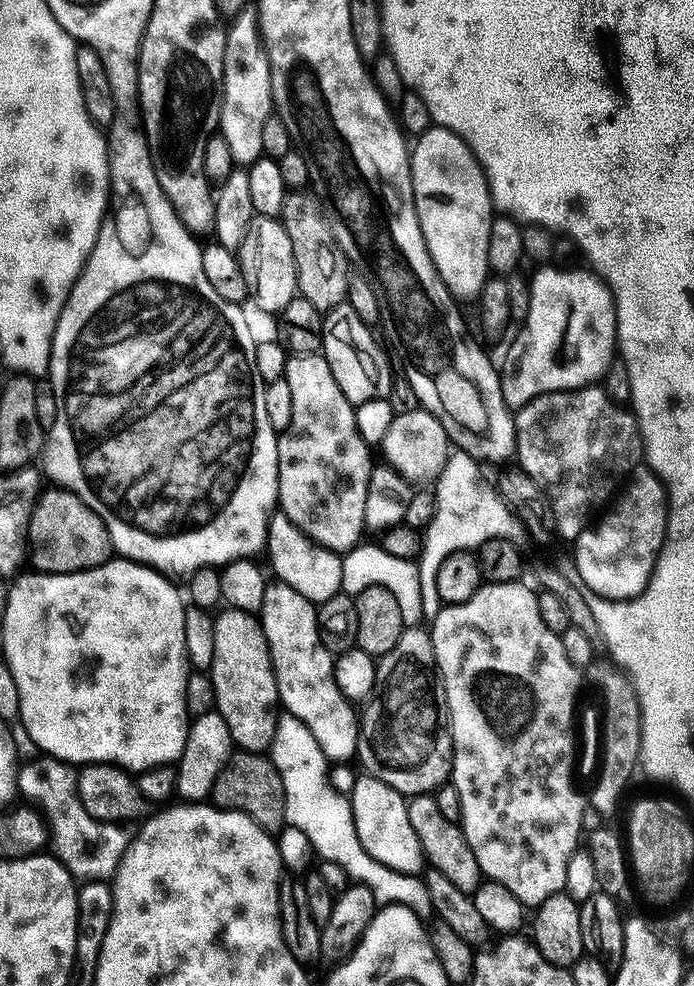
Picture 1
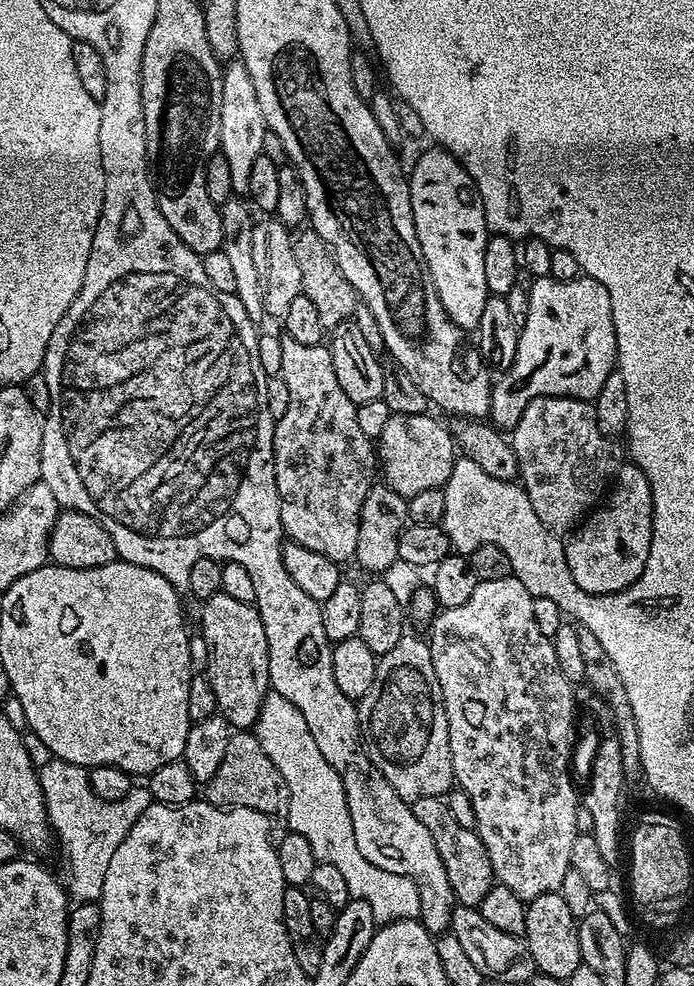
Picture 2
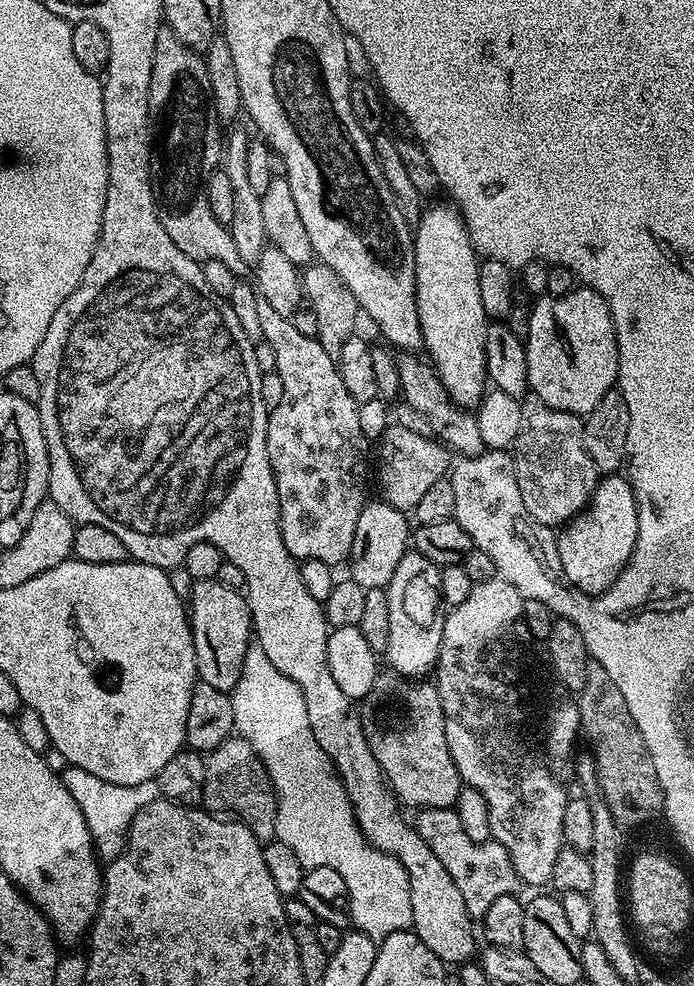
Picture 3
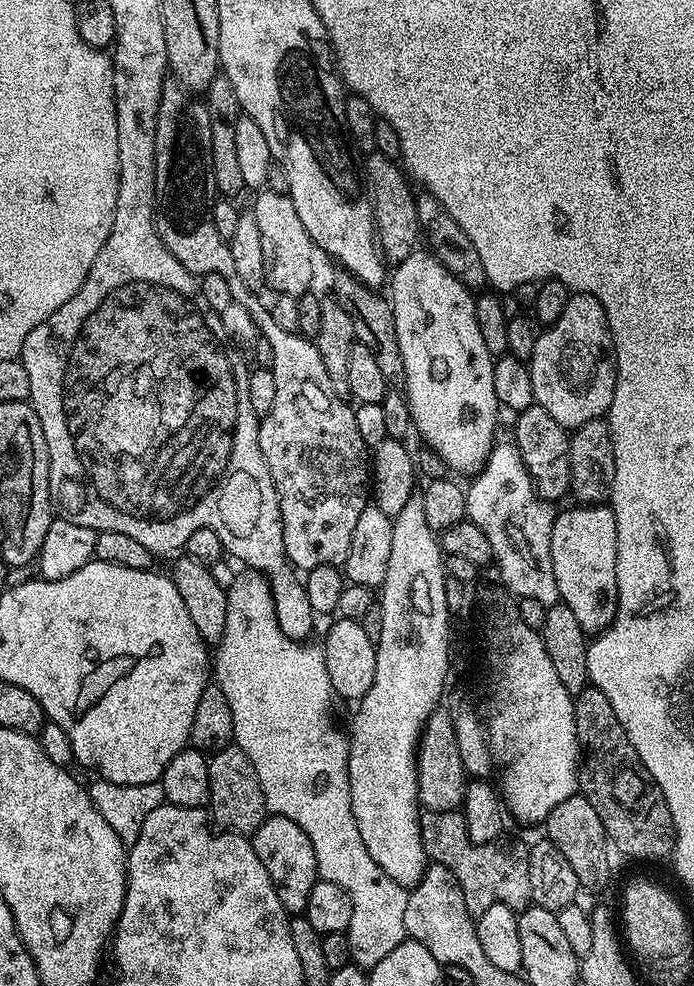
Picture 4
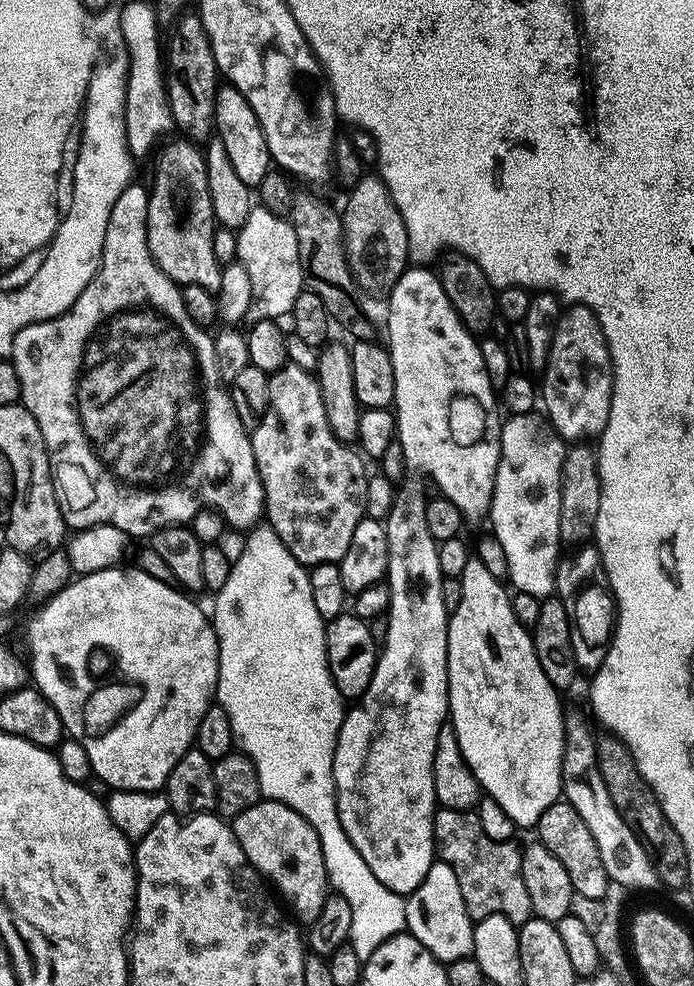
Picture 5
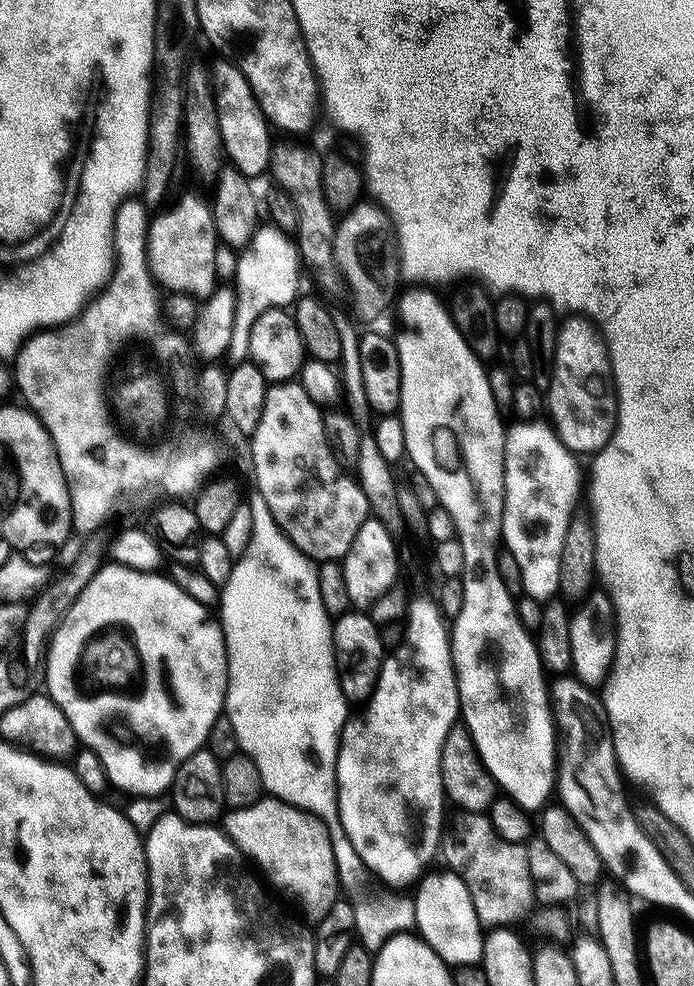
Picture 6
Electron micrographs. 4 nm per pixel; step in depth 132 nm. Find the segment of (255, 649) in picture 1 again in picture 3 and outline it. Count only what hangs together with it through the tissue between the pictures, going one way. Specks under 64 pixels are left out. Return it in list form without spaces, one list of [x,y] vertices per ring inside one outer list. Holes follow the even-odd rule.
[[[198,580],[191,585],[192,593],[186,596],[186,611],[192,626],[196,675],[199,683],[214,686],[214,690],[231,693],[242,674],[242,662],[246,662],[246,650],[253,643],[252,611],[243,591],[224,585],[220,580]]]

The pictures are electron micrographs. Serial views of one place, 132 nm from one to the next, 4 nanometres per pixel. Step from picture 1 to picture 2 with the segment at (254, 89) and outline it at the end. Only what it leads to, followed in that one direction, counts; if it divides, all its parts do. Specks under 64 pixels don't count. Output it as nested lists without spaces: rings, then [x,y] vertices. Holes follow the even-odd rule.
[[[236,58],[225,63],[222,71],[224,77],[222,78],[218,152],[226,158],[226,162],[230,162],[233,193],[244,194],[248,190],[250,169],[254,167],[254,158],[262,156],[262,138],[266,138],[269,130],[266,126],[266,118],[262,118],[262,106],[258,106],[258,93],[254,90],[250,70],[246,70],[243,60]]]

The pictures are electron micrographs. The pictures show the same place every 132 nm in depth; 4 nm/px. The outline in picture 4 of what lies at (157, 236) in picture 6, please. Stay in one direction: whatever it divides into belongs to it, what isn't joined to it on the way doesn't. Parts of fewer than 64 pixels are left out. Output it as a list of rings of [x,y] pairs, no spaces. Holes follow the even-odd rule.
[[[178,82],[165,83],[158,106],[158,126],[156,127],[156,229],[170,254],[186,266],[192,275],[203,278],[208,274],[220,274],[230,286],[234,298],[245,295],[246,289],[238,270],[234,266],[234,254],[230,254],[228,241],[214,230],[212,207],[216,205],[218,193],[212,177],[212,155],[210,154],[210,114],[203,99],[197,98]]]

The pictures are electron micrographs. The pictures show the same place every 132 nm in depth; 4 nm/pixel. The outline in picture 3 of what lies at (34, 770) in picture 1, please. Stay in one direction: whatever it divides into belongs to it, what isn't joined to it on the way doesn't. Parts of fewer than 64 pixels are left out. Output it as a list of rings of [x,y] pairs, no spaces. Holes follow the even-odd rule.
[[[68,766],[65,769],[62,772],[64,785],[66,790],[70,790],[70,798],[78,804],[78,810],[82,810],[86,826],[90,826],[97,857],[101,861],[111,862],[128,845],[128,831],[134,822],[134,814],[138,814],[142,806],[150,806],[150,802],[161,799],[160,787],[155,780],[138,782],[138,786],[114,786],[114,782],[102,782],[102,778],[94,778],[94,774],[81,768]]]

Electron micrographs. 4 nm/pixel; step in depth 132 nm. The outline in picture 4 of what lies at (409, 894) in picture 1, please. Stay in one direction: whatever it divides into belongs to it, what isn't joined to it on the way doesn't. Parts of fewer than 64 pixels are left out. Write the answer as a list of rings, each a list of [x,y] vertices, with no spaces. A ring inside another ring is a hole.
[[[244,570],[244,573],[241,571],[233,585],[228,588],[227,594],[226,630],[214,648],[214,682],[220,687],[222,694],[226,694],[226,702],[230,702],[230,714],[234,714],[234,743],[246,754],[246,758],[250,758],[250,762],[254,762],[254,771],[258,774],[258,782],[262,782],[262,794],[266,798],[269,813],[273,816],[290,818],[290,822],[298,822],[298,826],[302,826],[302,830],[306,830],[306,838],[310,838],[310,846],[314,846],[314,858],[316,859],[319,879],[337,883],[342,890],[346,890],[346,893],[349,894],[350,900],[353,902],[353,917],[350,918],[347,929],[350,954],[352,955],[351,963],[358,965],[359,968],[371,970],[374,966],[378,966],[378,962],[382,962],[382,958],[386,958],[386,954],[390,954],[390,950],[394,950],[394,946],[398,946],[408,936],[406,902],[408,901],[409,889],[398,886],[398,882],[394,882],[394,878],[390,878],[390,874],[386,874],[386,870],[382,870],[382,866],[378,866],[378,862],[374,862],[374,858],[370,858],[370,850],[366,850],[366,842],[362,842],[362,834],[358,834],[358,822],[354,822],[354,810],[350,800],[348,736],[345,733],[340,733],[332,725],[334,693],[330,686],[330,674],[326,674],[323,651],[317,645],[315,648],[312,642],[292,640],[286,634],[282,634],[276,621],[276,611],[267,576],[261,576],[259,572],[251,570]]]

